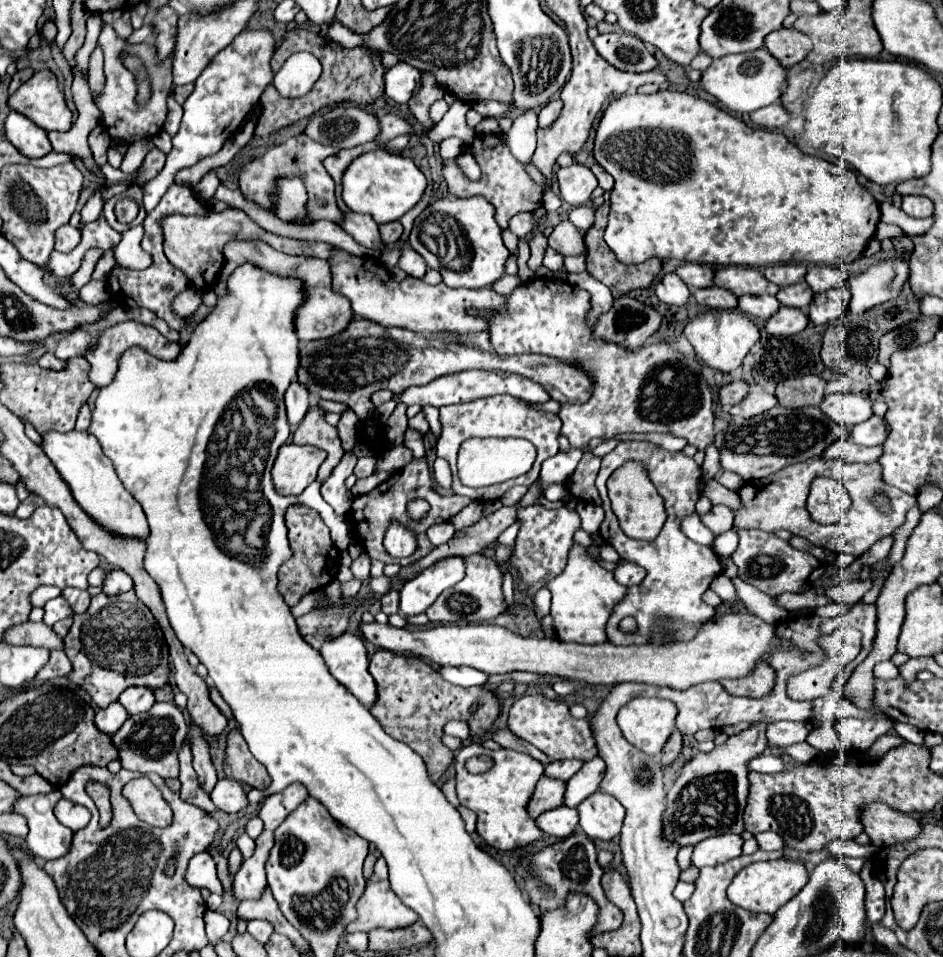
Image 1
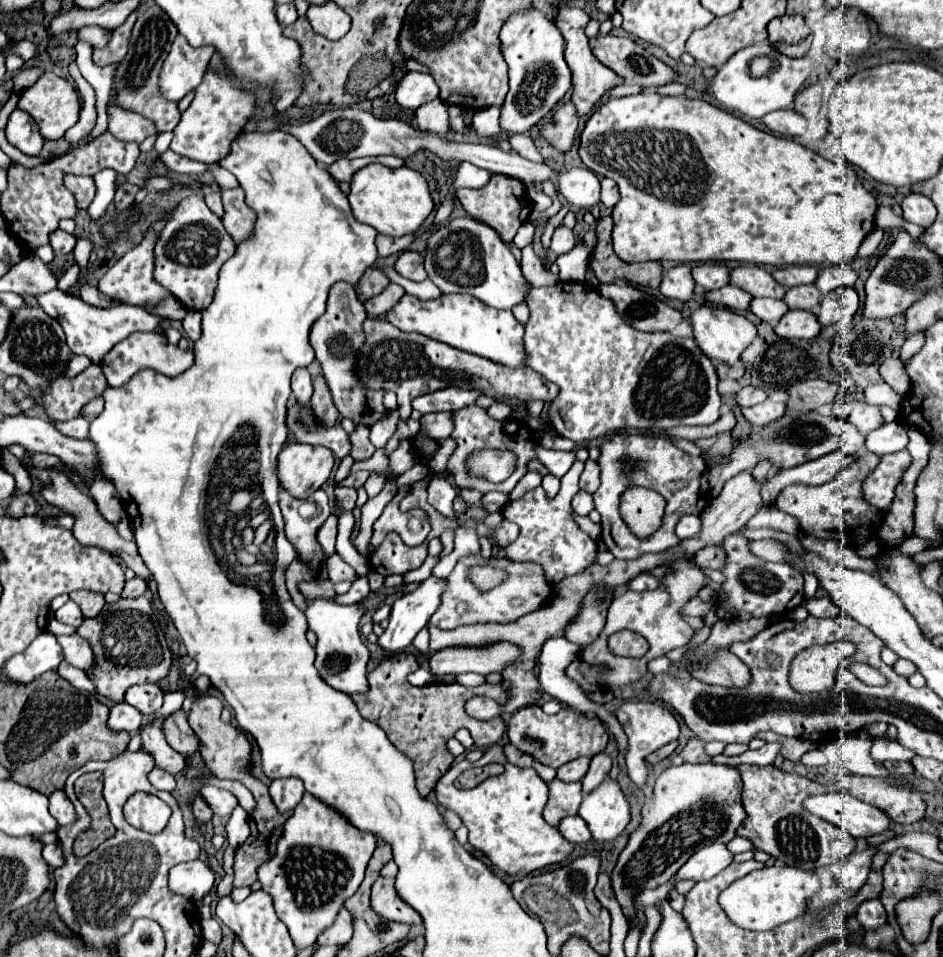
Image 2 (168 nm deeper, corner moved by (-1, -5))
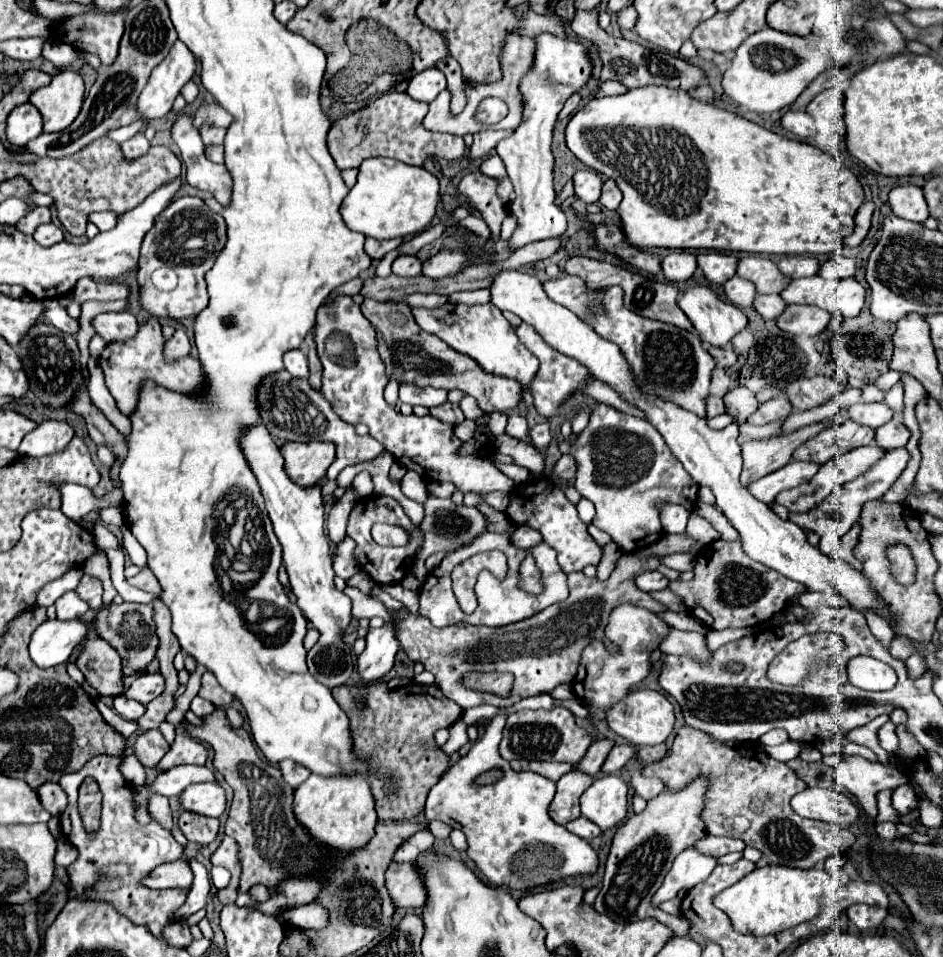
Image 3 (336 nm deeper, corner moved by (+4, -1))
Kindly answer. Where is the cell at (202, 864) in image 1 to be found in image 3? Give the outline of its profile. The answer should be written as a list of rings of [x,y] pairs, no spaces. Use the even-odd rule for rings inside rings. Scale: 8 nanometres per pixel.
[[[178,859],[172,863],[164,863],[158,865],[148,877],[146,877],[146,885],[152,889],[190,889],[192,887],[192,879],[194,873],[188,865],[188,861]]]

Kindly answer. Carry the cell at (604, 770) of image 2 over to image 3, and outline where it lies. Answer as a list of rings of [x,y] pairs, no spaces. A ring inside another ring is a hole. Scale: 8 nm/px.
[[[628,743],[614,745],[614,747],[612,747],[612,751],[608,753],[608,757],[606,757],[606,761],[604,761],[604,765],[602,765],[600,773],[608,775],[608,773],[614,773],[614,771],[622,769],[622,767],[630,761],[630,757],[632,757],[632,755],[634,755],[634,747],[630,747]]]

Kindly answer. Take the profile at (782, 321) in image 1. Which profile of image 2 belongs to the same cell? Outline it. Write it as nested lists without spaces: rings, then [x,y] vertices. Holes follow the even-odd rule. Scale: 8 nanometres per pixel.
[[[787,311],[775,325],[775,333],[783,339],[813,339],[821,331],[821,323],[811,311]]]

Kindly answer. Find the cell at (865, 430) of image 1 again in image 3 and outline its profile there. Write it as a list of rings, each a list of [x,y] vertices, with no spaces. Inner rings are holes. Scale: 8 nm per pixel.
[[[894,417],[894,419],[890,419],[888,423],[884,423],[884,425],[880,425],[876,429],[874,443],[880,445],[882,449],[890,451],[890,449],[906,447],[908,439],[910,439],[910,431],[904,427],[904,423],[902,423],[900,417]]]

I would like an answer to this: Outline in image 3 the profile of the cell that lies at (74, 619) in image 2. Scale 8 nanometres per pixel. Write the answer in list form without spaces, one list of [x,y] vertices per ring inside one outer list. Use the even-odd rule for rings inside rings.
[[[74,591],[64,593],[54,605],[56,605],[58,619],[62,621],[72,621],[72,617],[82,617],[88,611],[88,605]]]

